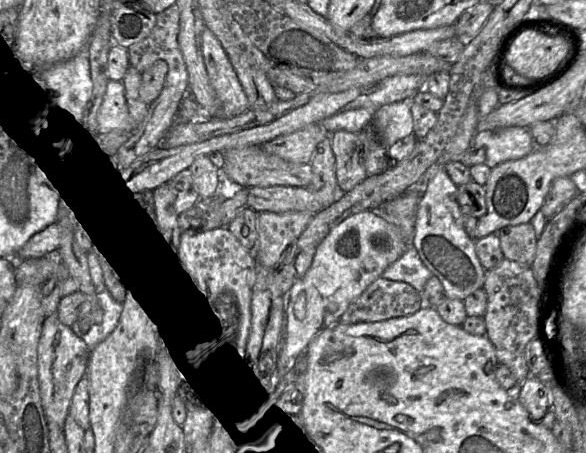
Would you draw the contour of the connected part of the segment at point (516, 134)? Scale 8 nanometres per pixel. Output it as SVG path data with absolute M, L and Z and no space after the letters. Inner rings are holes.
M510 126L493 131L487 142L484 164L489 168L523 158L535 150L535 141L527 127Z

